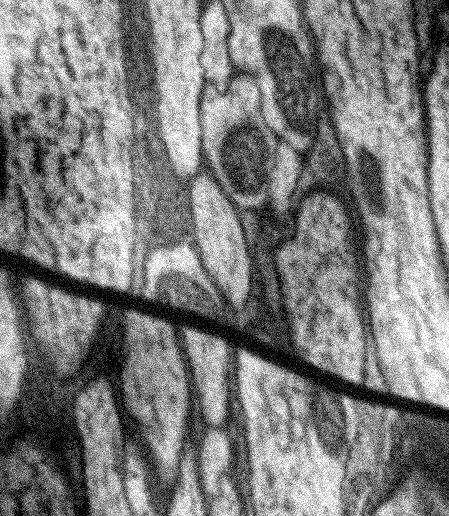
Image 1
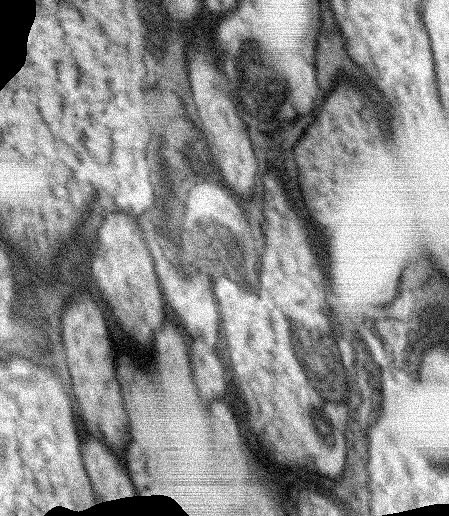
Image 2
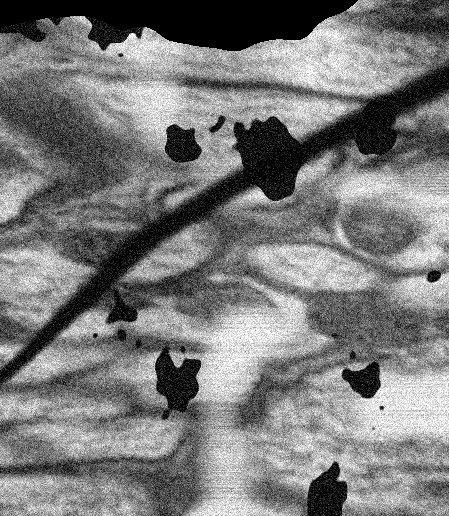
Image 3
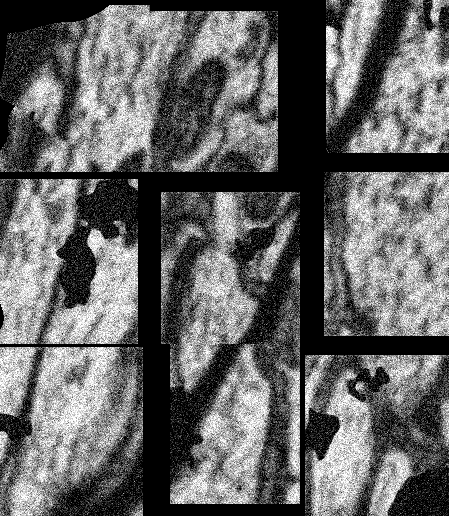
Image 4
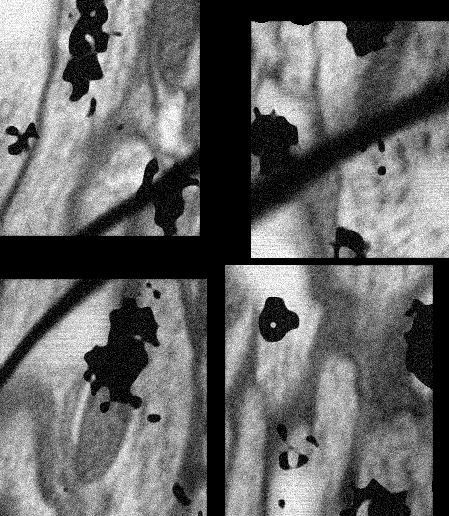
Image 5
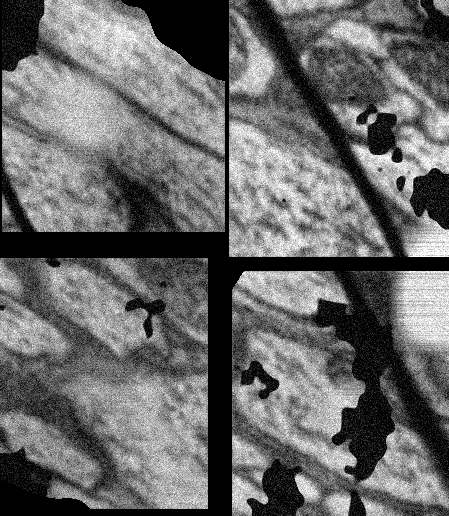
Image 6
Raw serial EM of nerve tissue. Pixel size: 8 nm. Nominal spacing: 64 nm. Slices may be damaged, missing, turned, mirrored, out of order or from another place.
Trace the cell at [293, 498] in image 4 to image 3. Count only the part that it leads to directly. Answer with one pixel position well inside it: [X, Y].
[96, 324]

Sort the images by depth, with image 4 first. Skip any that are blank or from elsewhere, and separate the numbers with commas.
4, 1, 3, 6, 5, 2

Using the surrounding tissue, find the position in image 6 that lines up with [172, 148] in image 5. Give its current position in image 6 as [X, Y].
[336, 27]

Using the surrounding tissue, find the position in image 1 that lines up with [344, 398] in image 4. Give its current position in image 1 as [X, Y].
[150, 330]

